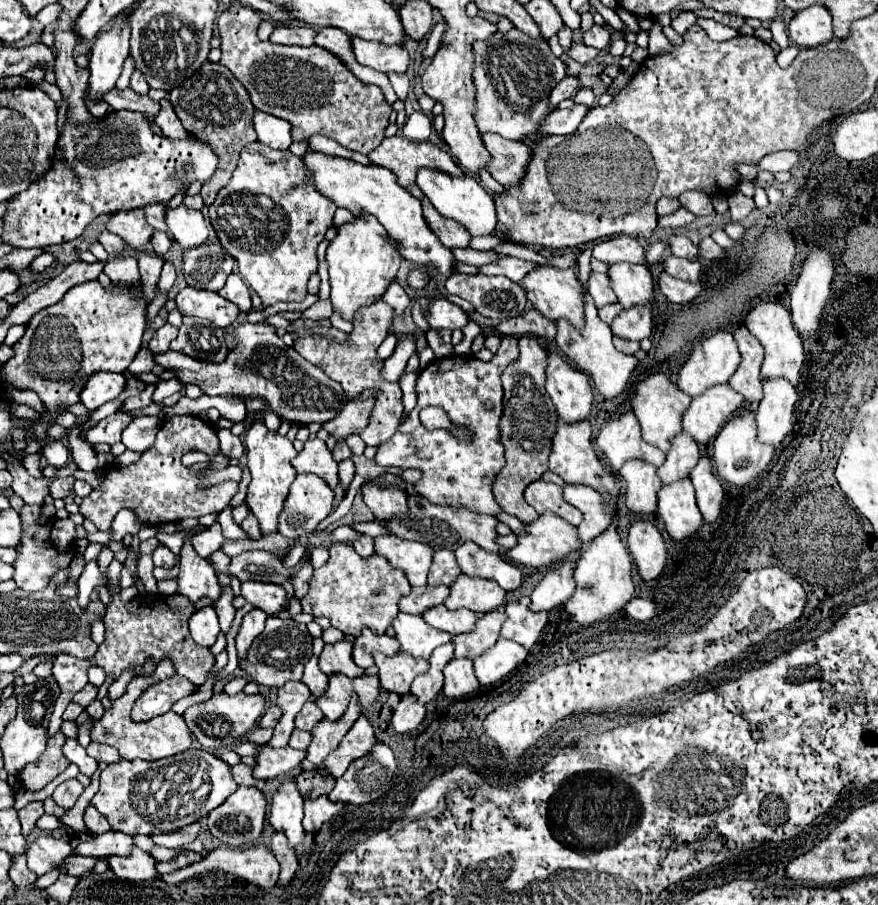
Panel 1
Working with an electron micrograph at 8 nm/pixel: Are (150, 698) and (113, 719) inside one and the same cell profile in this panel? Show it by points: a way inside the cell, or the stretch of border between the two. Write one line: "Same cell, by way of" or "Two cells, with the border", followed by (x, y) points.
Two cells, with the border (160, 716), (153, 717), (145, 722), (134, 722), (130, 718), (131, 709), (135, 704), (136, 698), (139, 698), (139, 695), (149, 685), (160, 681)

